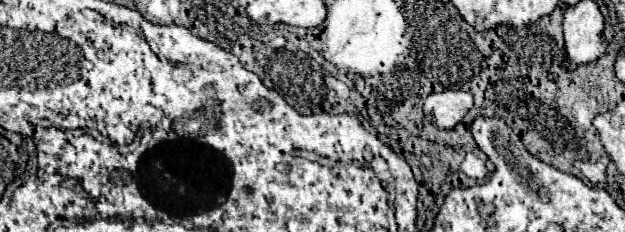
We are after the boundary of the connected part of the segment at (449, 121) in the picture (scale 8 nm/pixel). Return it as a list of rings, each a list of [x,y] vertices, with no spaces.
[[[442,91],[432,93],[424,101],[424,115],[438,127],[438,129],[454,129],[464,115],[472,109],[474,99],[466,91]]]

